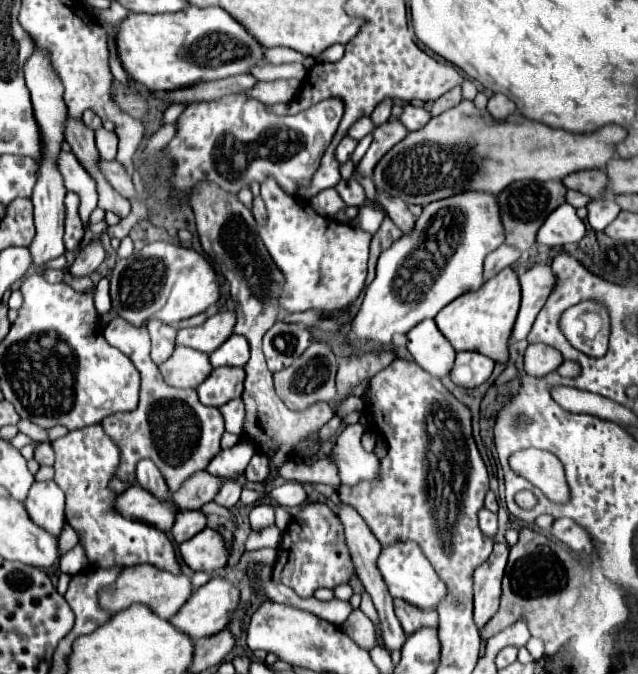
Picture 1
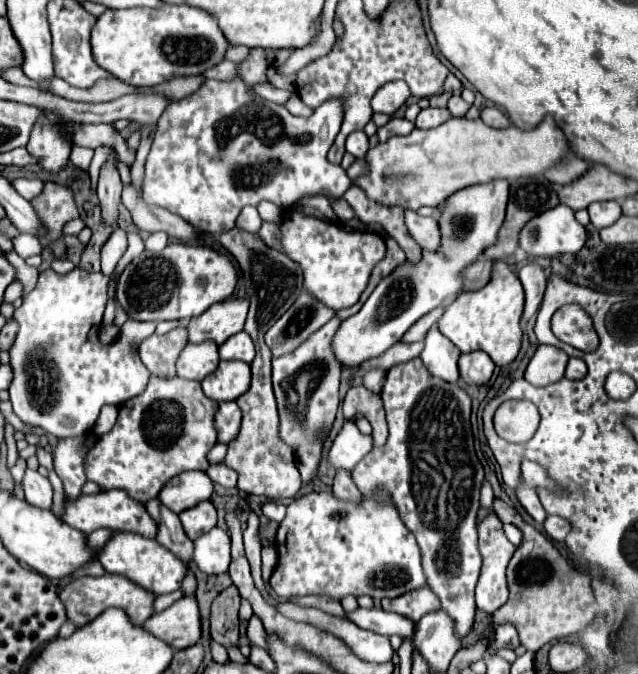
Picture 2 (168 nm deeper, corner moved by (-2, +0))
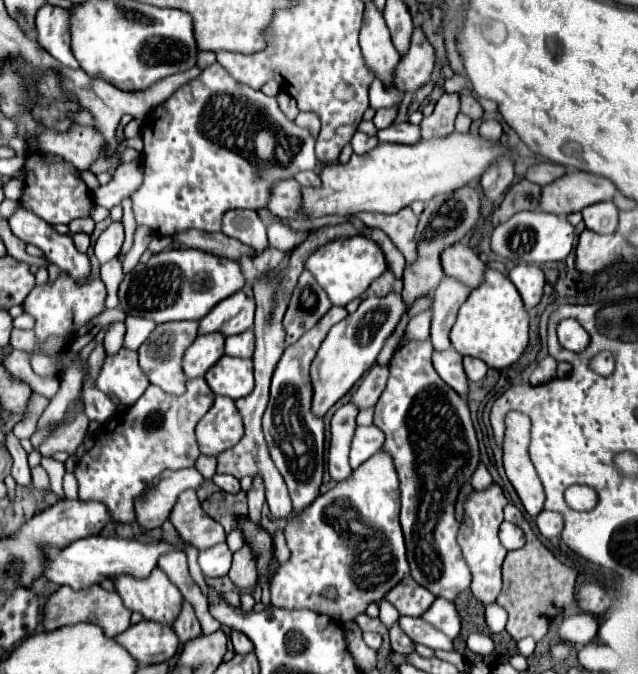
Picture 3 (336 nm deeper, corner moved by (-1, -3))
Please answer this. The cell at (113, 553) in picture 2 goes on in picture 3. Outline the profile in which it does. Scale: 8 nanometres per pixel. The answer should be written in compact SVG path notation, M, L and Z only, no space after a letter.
M155 567L151 575L143 579L133 575L115 575L113 585L123 603L131 607L131 611L139 611L143 619L173 623L179 615L183 595L161 567Z

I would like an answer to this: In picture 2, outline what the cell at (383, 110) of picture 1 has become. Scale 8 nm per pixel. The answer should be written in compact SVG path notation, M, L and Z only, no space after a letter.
M396 80L396 82L384 84L372 98L372 110L392 116L408 100L408 96L410 96L410 90L406 82Z

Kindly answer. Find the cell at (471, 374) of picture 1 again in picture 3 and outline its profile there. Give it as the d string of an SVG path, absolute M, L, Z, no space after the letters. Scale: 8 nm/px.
M463 357L463 367L469 381L481 381L489 371L489 367L475 357Z

